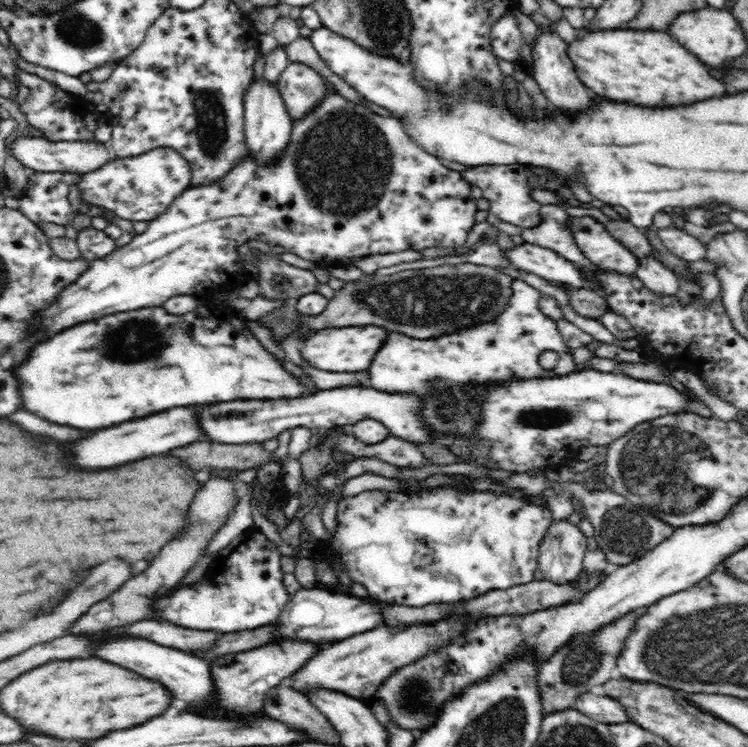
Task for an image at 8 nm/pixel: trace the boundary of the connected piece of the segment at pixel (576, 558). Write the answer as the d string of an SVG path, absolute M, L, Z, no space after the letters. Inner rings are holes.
M568 519L552 520L539 546L537 566L545 580L554 584L573 583L582 576L589 538Z

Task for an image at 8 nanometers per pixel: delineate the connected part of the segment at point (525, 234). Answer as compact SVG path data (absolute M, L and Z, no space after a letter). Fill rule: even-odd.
M558 205L541 206L542 221L536 228L524 228L521 234L526 243L556 251L581 269L583 274L596 274L596 265L578 248L566 221L568 215Z

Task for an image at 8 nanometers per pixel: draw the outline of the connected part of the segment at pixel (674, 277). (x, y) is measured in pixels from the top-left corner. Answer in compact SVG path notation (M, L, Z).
M654 256L640 258L634 275L644 286L662 296L676 296L680 290L680 277Z

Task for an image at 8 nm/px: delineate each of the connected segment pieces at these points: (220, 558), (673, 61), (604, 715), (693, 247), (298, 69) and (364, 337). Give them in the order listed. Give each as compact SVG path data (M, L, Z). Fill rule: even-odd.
M250 528L232 540L224 550L218 552L218 556L210 562L210 566L206 569L206 574L200 582L196 582L192 586L180 584L180 588L172 588L170 594L158 598L152 604L152 616L160 622L164 620L164 622L192 628L192 630L212 630L212 632L221 634L274 625L280 618L280 612L283 612L284 605L291 597L283 584L284 573L281 570L281 557L272 541L269 541L256 528Z
M583 30L583 34L568 44L568 57L572 59L579 80L600 96L606 96L610 100L628 102L628 104L640 104L640 106L682 106L692 102L702 102L708 98L726 96L726 84L712 78L706 66L690 54L676 39L668 36L666 32L640 32L640 30L610 30L610 32L596 32L588 34L589 30Z
M584 694L570 708L578 709L580 713L584 712L584 715L590 719L604 724L620 724L630 721L628 709L610 696Z
M675 226L660 229L658 236L670 252L689 263L702 260L707 253L707 245Z
M288 63L278 83L284 107L288 115L296 122L313 112L330 93L336 93L327 85L324 77L304 63Z
M354 326L354 328L336 328L336 330L322 330L316 336L308 336L304 340L302 356L320 370L328 372L360 372L366 370L380 346L384 344L388 330L382 326Z

